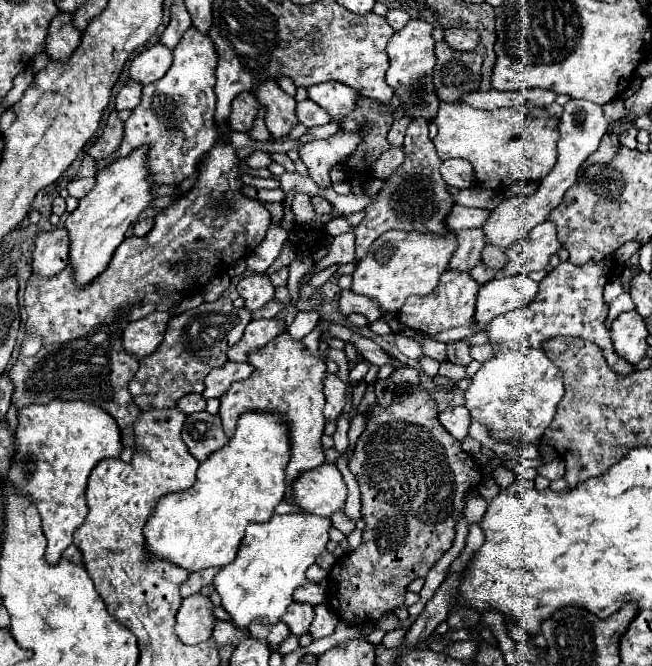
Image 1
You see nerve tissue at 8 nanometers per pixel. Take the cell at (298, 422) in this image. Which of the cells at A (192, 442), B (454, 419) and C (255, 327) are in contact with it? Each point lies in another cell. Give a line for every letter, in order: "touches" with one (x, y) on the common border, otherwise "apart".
A: touches (222, 426)
B: apart
C: touches (265, 345)

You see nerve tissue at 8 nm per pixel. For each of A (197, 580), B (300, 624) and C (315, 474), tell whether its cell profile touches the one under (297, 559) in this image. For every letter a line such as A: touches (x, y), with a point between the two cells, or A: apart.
A: touches (215, 575)
B: touches (285, 610)
C: touches (316, 515)

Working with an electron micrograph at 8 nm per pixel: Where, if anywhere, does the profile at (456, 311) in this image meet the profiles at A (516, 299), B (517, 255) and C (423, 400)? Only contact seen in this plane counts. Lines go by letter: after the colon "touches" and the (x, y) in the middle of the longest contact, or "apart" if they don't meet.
A: touches (475, 306)
B: apart
C: apart

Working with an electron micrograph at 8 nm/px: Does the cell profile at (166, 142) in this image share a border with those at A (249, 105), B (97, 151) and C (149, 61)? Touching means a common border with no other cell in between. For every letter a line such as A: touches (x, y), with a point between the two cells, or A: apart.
A: touches (238, 130)
B: touches (118, 146)
C: touches (165, 73)

